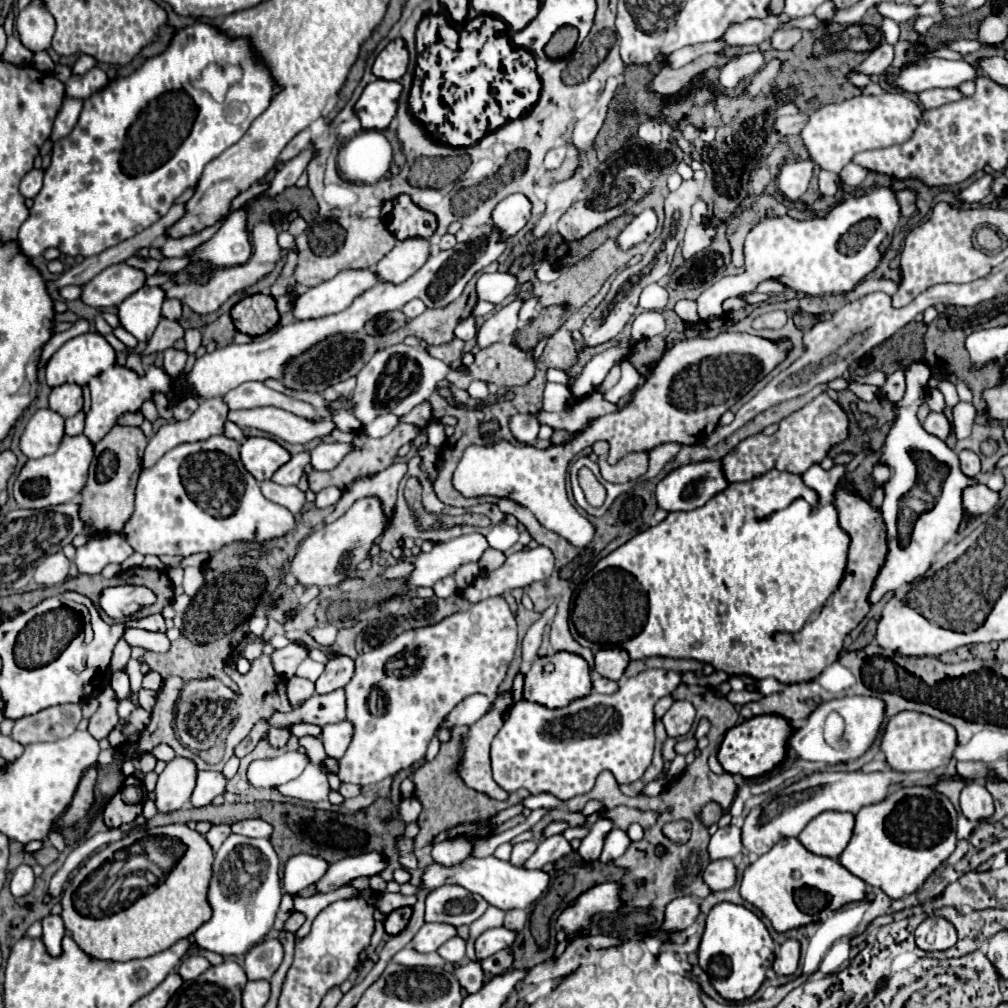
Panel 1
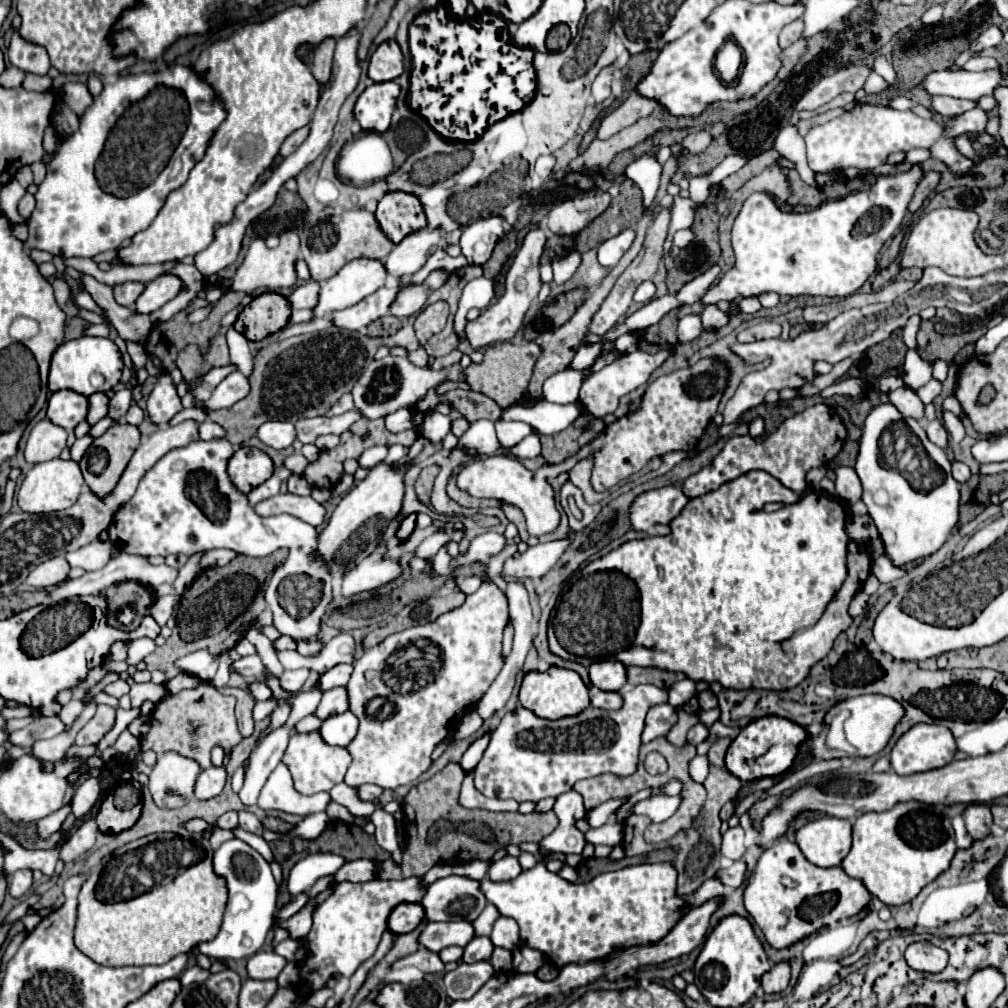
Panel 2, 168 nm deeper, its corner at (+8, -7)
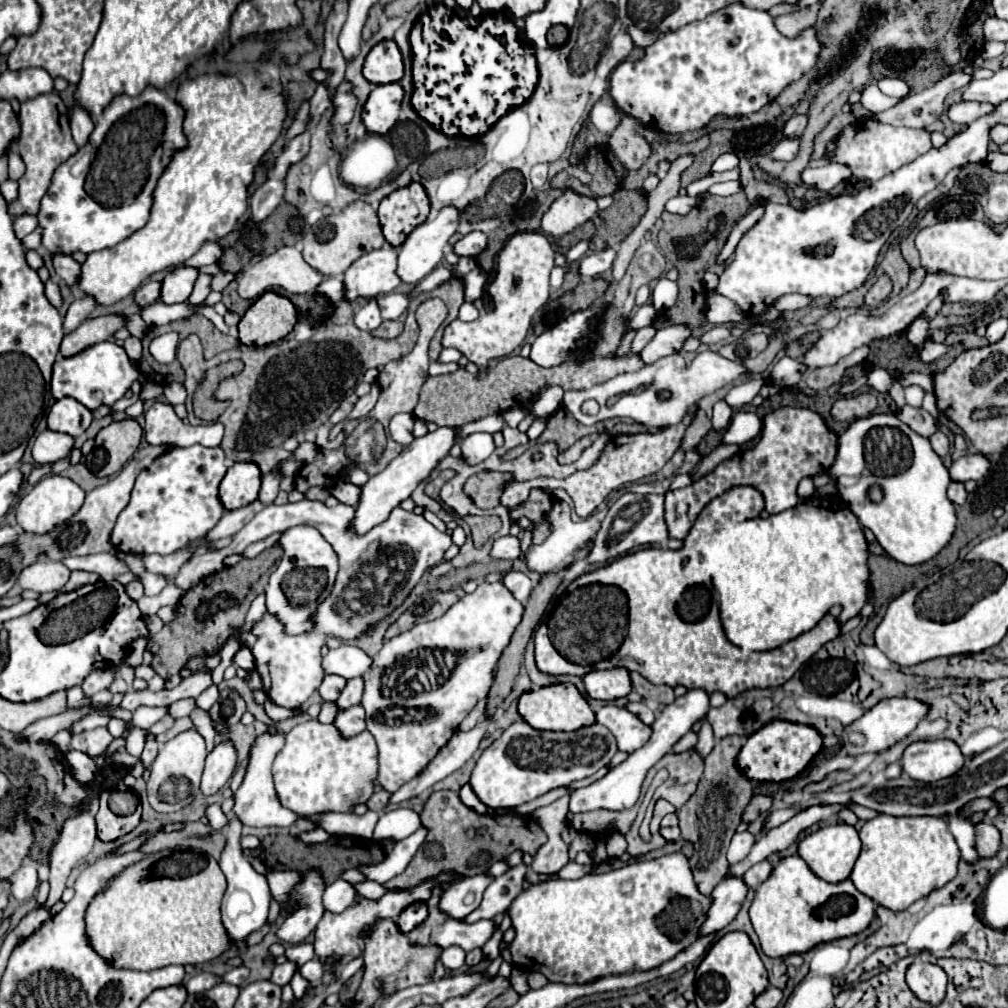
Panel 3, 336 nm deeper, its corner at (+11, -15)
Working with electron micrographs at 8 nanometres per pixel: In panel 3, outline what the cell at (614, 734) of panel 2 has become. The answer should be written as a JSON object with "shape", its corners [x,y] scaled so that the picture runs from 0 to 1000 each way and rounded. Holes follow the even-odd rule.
{"shape":[[[519,713],[505,719],[495,733],[485,739],[467,769],[467,781],[487,803],[509,803],[525,797],[539,787],[590,769],[612,747],[606,725],[594,717],[566,727],[533,725]]]}

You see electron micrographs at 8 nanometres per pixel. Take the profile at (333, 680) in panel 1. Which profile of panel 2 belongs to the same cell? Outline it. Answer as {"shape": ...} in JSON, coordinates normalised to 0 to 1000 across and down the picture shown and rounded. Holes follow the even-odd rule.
{"shape":[[[331,660],[329,664],[317,670],[315,674],[317,686],[325,686],[329,682],[341,682],[347,674],[347,668],[349,668],[349,660]]]}

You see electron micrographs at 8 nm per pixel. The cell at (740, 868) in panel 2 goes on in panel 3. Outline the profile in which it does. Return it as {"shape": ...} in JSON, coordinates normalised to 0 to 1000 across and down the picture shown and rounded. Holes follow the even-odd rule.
{"shape":[[[755,854],[755,856],[747,858],[747,860],[737,868],[737,872],[739,872],[739,876],[741,876],[745,882],[751,882],[757,874],[763,872],[765,864],[767,864],[767,858],[765,858],[763,854]]]}

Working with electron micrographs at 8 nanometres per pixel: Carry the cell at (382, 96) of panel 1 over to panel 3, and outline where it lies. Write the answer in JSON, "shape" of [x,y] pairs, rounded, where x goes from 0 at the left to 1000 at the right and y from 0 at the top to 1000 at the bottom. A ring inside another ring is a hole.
{"shape":[[[396,82],[374,84],[368,90],[358,112],[364,130],[382,134],[396,118],[398,100],[400,100],[400,86]]]}

